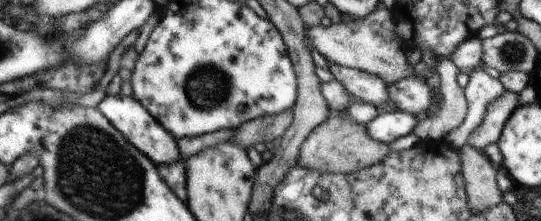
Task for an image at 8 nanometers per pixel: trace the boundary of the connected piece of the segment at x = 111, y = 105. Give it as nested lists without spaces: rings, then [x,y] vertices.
[[[106,93],[105,98],[102,99],[97,107],[105,117],[110,118],[115,127],[127,138],[127,141],[135,145],[155,165],[159,165],[159,163],[167,165],[167,163],[173,163],[173,161],[180,158],[174,136],[167,133],[167,130],[163,129],[163,126],[159,125],[159,122],[155,121],[155,118],[151,117],[151,114],[147,113],[146,109],[143,109],[143,105],[135,99],[134,95],[125,97],[125,95],[109,95]]]

